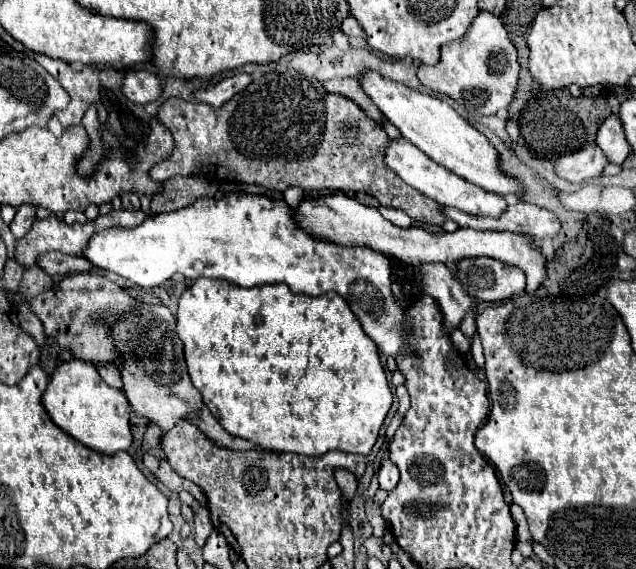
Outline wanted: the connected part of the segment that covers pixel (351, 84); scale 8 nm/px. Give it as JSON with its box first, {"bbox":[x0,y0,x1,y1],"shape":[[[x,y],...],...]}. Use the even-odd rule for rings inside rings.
{"bbox":[324,78,386,120],"shape":[[[334,78],[324,82],[324,88],[332,94],[340,94],[356,102],[372,120],[386,120],[384,114],[380,114],[380,110],[374,106],[374,102],[368,100],[368,96],[360,90],[360,84],[356,82],[356,78]]]}

